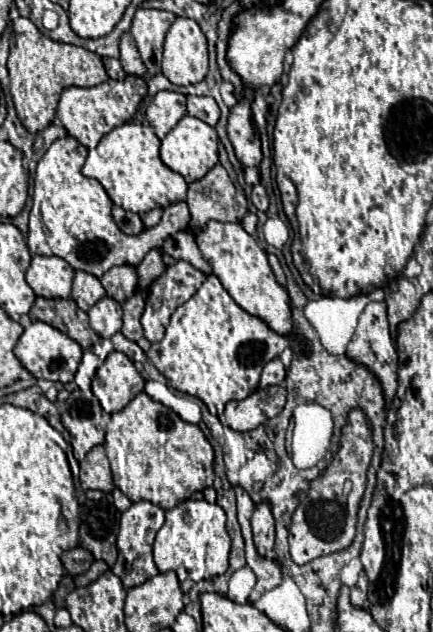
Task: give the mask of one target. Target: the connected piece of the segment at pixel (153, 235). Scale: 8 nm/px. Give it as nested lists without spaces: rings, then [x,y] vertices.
[[[66,135],[56,139],[44,157],[38,161],[38,171],[34,177],[34,197],[30,209],[30,229],[28,229],[28,249],[36,255],[56,255],[70,263],[70,267],[102,277],[114,265],[140,265],[144,255],[162,245],[162,239],[184,231],[190,213],[184,201],[174,203],[164,209],[160,223],[142,235],[126,235],[118,229],[112,219],[112,201],[100,181],[84,177],[82,165],[86,161],[86,147],[74,137]]]

